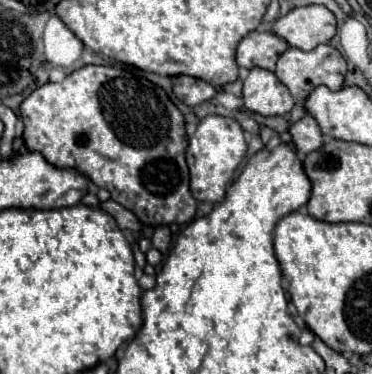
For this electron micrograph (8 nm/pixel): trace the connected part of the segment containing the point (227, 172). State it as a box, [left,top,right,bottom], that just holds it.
[187,115,247,203]

